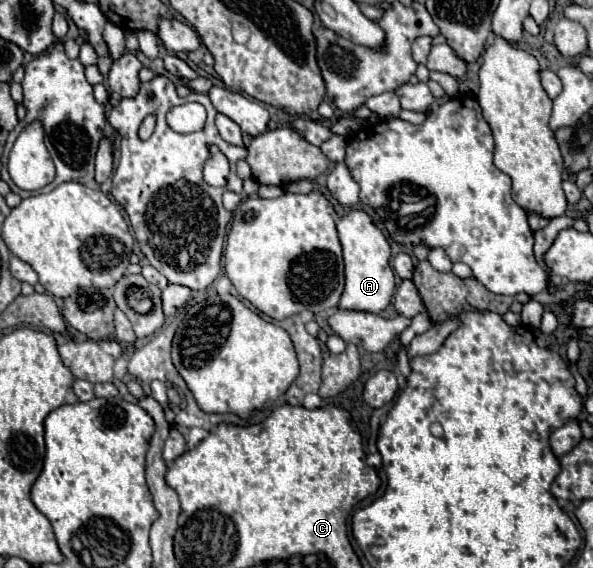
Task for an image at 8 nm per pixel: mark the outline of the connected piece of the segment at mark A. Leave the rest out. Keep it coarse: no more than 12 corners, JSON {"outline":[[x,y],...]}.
{"outline":[[363,210],[337,222],[337,308],[381,314],[395,292],[391,248]]}

